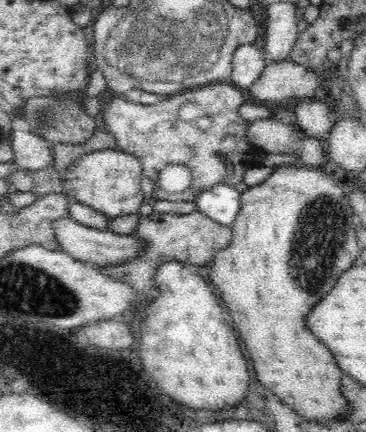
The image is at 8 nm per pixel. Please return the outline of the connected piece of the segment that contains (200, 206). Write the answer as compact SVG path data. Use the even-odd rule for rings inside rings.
M216 183L198 191L192 202L202 215L222 225L231 226L240 207L240 192L226 183Z

